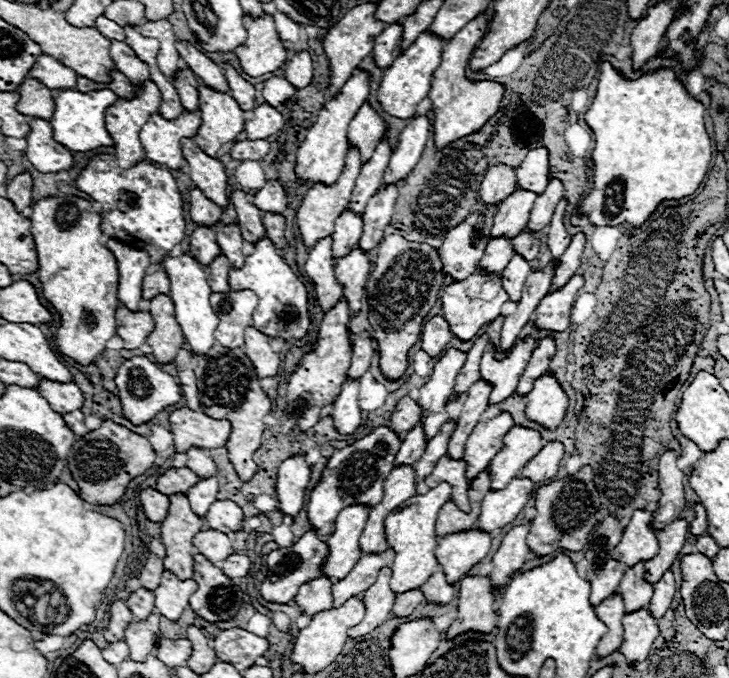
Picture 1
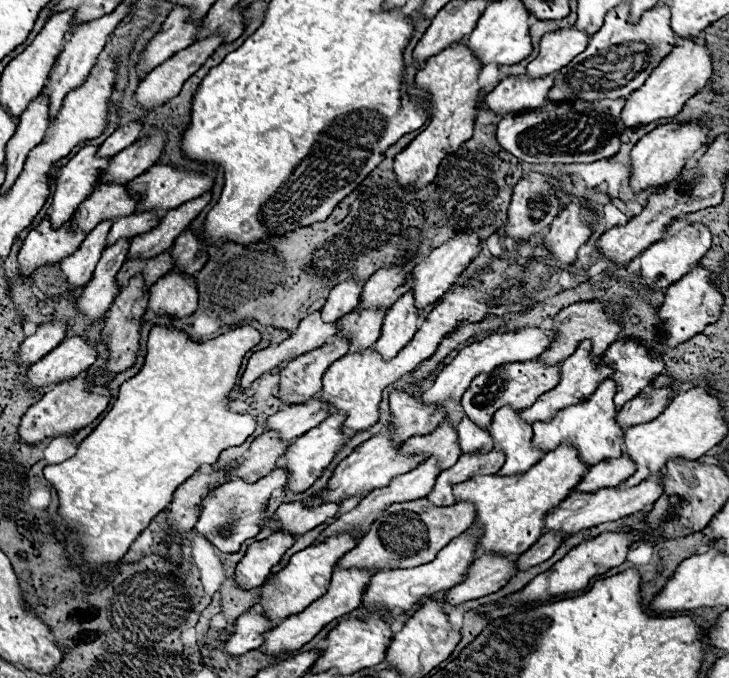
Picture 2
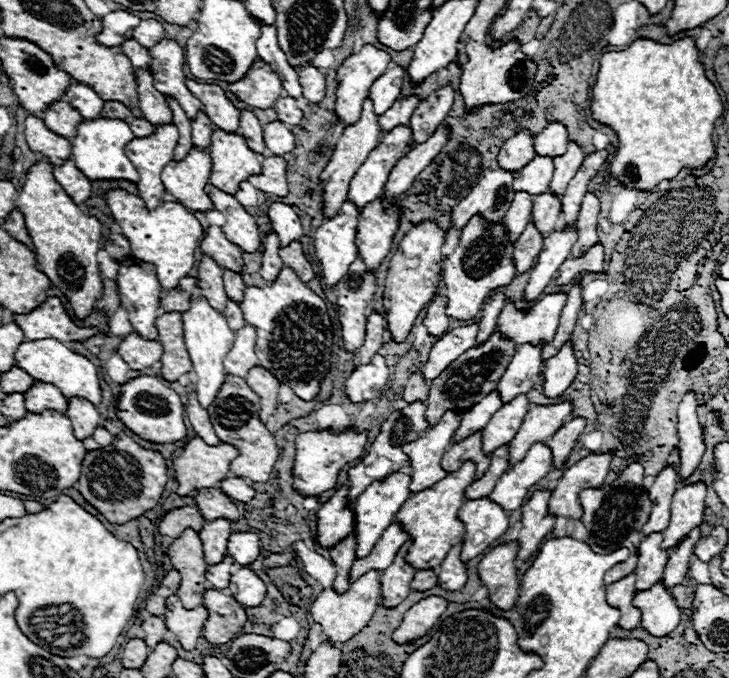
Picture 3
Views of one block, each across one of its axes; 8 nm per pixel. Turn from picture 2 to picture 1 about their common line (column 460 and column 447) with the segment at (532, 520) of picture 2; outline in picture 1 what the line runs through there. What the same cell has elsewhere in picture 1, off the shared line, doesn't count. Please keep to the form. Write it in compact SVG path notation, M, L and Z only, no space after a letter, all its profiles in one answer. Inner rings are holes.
M442 482L436 488L430 488L426 494L418 494L410 500L406 500L398 510L394 510L394 514L390 514L384 522L384 530L386 530L386 540L388 546L396 552L394 564L392 568L392 580L390 580L390 588L400 594L400 592L408 592L414 588L420 588L426 578L430 578L430 574L438 572L438 560L434 556L434 550L438 546L438 536L436 536L436 518L438 518L438 510L452 498L452 486Z

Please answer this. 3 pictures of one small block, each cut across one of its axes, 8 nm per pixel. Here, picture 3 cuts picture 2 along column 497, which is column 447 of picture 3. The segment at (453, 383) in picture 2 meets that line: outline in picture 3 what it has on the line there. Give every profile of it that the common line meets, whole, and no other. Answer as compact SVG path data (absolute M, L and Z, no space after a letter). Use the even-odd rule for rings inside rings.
M460 326L452 332L446 332L430 350L430 358L422 368L422 376L426 380L438 378L458 356L462 356L466 350L476 346L476 334L478 326Z

